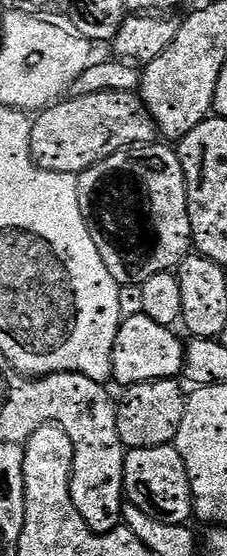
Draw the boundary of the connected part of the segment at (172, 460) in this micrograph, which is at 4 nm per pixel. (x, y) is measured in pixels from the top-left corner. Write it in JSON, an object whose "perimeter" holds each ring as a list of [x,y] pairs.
{"perimeter":[[[173,444],[131,448],[123,457],[125,465],[125,499],[143,514],[151,514],[159,522],[189,524],[194,519],[193,491],[187,466]]]}

